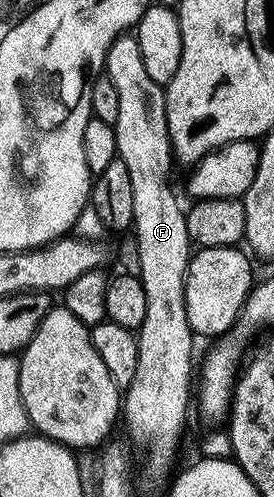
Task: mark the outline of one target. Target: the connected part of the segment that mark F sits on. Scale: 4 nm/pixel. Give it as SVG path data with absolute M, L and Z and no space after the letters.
M125 33L120 35L110 45L106 53L104 62L104 71L106 78L114 81L114 90L118 92L118 121L114 124L116 129L116 154L122 162L126 164L126 170L130 173L130 182L134 193L134 217L132 218L131 230L136 231L136 259L140 262L138 274L142 281L142 289L146 289L146 321L142 321L139 332L136 335L136 344L138 345L138 369L134 373L134 381L126 388L122 395L122 423L128 426L128 435L144 450L144 471L154 479L160 479L167 473L172 465L172 458L176 455L176 446L180 443L180 434L184 431L184 418L188 415L188 393L194 389L194 363L192 367L192 342L194 336L190 329L190 321L186 321L186 293L184 292L184 282L188 272L188 260L194 254L194 244L188 236L188 216L185 208L180 208L180 203L176 200L176 195L172 192L172 183L168 178L172 175L172 163L174 156L172 153L172 142L168 132L168 122L166 121L166 101L164 100L165 88L161 84L154 82L150 73L146 73L146 65L142 65L142 49L138 49L138 41L135 34Z

